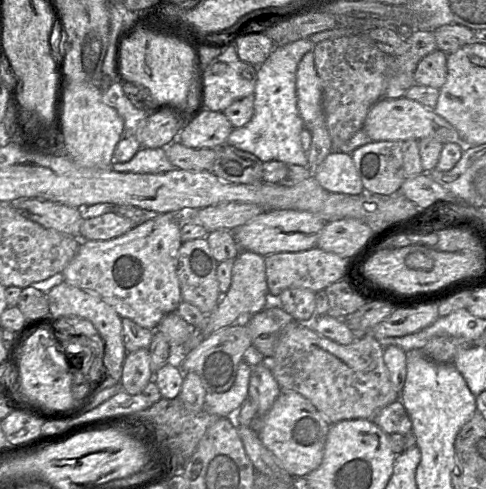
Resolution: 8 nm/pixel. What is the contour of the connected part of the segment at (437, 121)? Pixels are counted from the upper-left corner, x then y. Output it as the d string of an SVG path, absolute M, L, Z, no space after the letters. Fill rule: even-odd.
M381 98L369 109L362 130L371 141L399 141L410 139L434 138L443 145L446 143L462 144L458 131L444 118L420 103L400 98Z

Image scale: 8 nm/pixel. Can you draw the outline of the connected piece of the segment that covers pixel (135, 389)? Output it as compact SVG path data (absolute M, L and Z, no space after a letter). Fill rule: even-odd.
M142 348L126 354L120 384L130 395L141 394L153 380L149 350Z

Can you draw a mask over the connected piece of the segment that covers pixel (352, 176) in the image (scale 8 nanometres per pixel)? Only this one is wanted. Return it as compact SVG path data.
M331 152L313 171L314 178L327 191L358 195L364 187L351 154Z

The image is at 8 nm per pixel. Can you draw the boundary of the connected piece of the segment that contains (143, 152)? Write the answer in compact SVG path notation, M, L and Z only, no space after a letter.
M166 147L140 148L127 162L113 162L111 169L122 173L159 174L175 169L167 158Z

